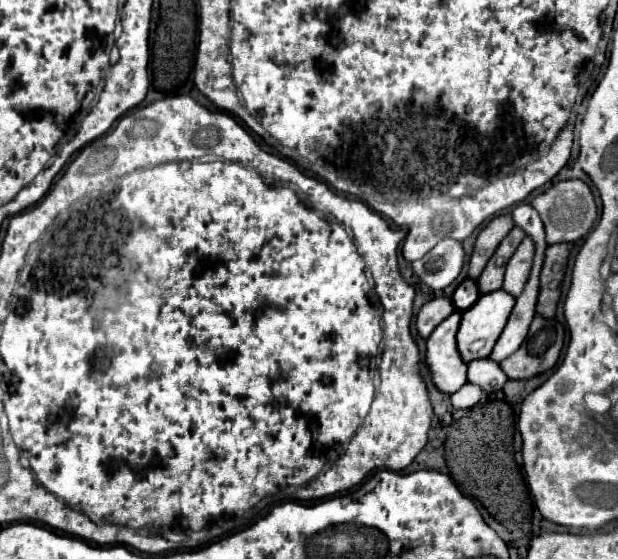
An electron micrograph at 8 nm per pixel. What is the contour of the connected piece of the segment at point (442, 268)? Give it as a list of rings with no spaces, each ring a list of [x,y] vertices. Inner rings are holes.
[[[442,240],[424,258],[412,262],[414,274],[430,290],[444,290],[456,280],[462,266],[464,250],[458,240]]]

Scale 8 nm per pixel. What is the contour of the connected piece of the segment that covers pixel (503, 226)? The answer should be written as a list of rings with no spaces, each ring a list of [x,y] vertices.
[[[510,214],[496,216],[494,220],[490,220],[482,228],[482,232],[478,234],[478,238],[474,242],[474,250],[472,250],[472,256],[470,256],[468,278],[478,278],[482,274],[482,268],[486,266],[486,262],[490,260],[490,256],[494,254],[498,244],[504,240],[504,236],[512,228],[514,228],[514,224],[510,224]]]

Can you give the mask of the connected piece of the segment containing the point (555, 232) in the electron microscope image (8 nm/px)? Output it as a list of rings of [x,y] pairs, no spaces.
[[[564,180],[554,184],[550,190],[538,194],[532,202],[532,208],[540,214],[544,222],[546,242],[558,244],[558,242],[576,242],[578,238],[584,238],[596,220],[596,202],[592,196],[592,190],[582,180]]]

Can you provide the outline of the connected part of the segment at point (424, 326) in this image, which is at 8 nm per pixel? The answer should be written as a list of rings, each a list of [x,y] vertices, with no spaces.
[[[434,298],[422,306],[416,316],[416,330],[422,338],[428,338],[430,332],[454,312],[454,306],[448,298]]]

